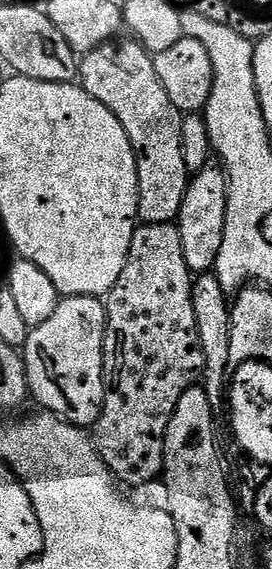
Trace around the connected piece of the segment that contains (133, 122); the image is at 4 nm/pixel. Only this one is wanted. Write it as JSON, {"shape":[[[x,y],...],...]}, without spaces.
{"shape":[[[129,39],[85,53],[80,60],[80,84],[96,102],[116,114],[132,142],[138,163],[138,220],[142,224],[173,224],[191,181],[182,149],[183,113],[172,106],[172,98],[160,86],[153,55],[137,39]]]}

